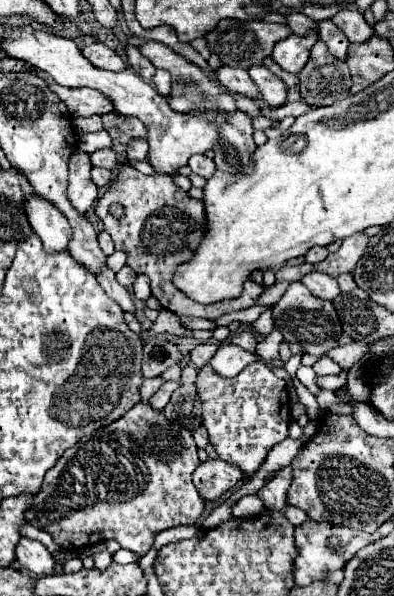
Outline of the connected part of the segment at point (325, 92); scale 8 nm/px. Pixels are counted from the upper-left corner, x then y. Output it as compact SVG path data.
M323 41L311 49L311 57L303 71L297 75L301 97L309 105L331 105L349 93L351 75L345 61L335 59Z

